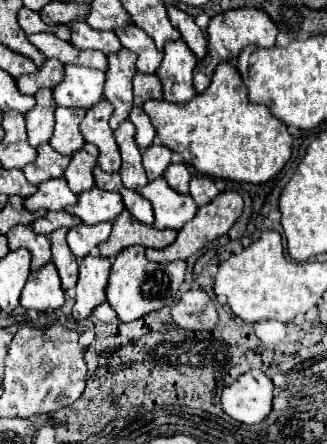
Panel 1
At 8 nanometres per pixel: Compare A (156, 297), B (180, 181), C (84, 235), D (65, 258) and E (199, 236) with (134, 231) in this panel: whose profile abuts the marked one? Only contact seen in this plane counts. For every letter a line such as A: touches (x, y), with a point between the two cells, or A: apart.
A: touches (130, 246)
B: apart
C: touches (104, 240)
D: apart
E: touches (166, 247)

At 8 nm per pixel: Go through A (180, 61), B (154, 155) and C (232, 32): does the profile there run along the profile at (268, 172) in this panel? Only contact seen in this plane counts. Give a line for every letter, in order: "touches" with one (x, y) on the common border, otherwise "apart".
A: touches (179, 102)
B: touches (164, 145)
C: touches (213, 74)

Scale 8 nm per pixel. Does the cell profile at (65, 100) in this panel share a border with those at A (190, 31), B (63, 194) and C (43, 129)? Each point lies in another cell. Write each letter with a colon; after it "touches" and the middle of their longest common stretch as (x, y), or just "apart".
A: apart
B: apart
C: touches (54, 98)

